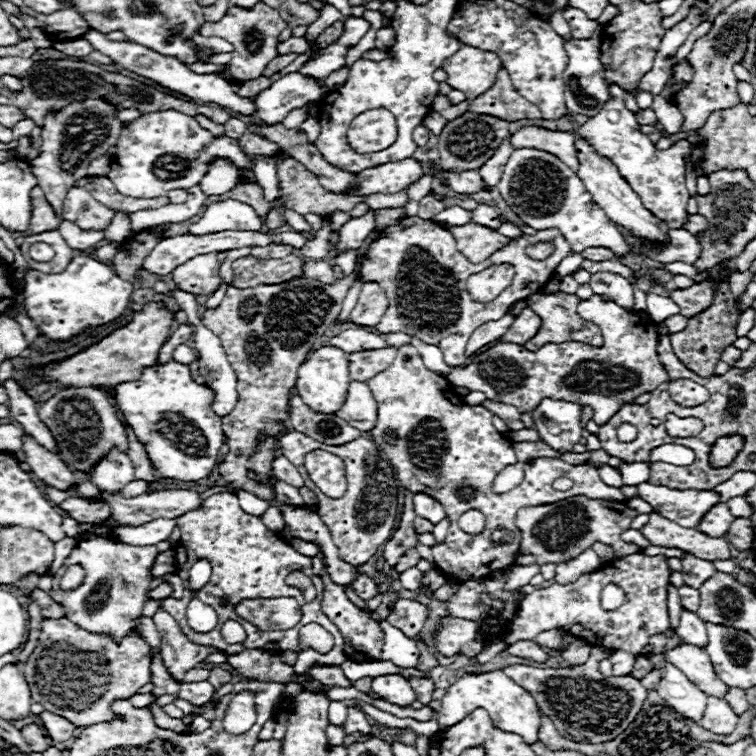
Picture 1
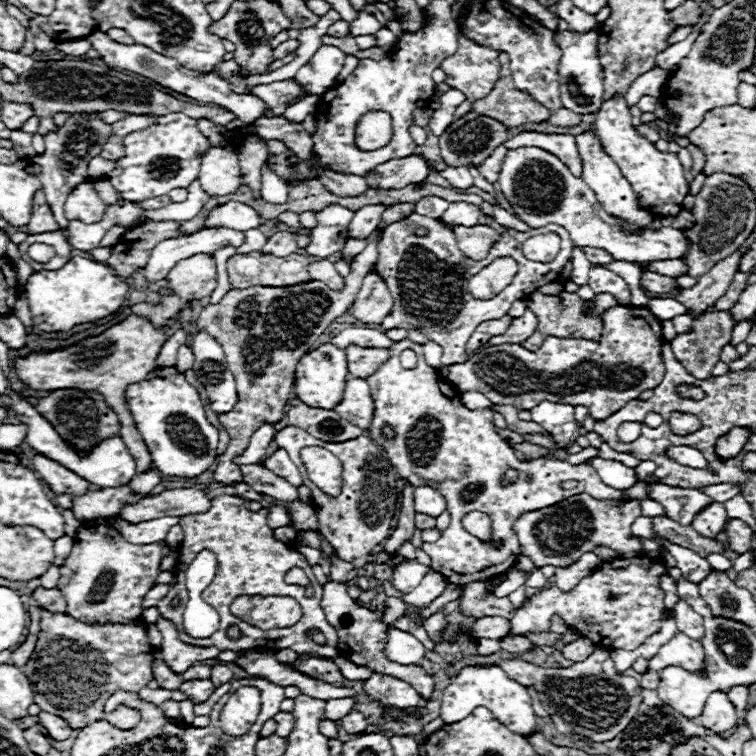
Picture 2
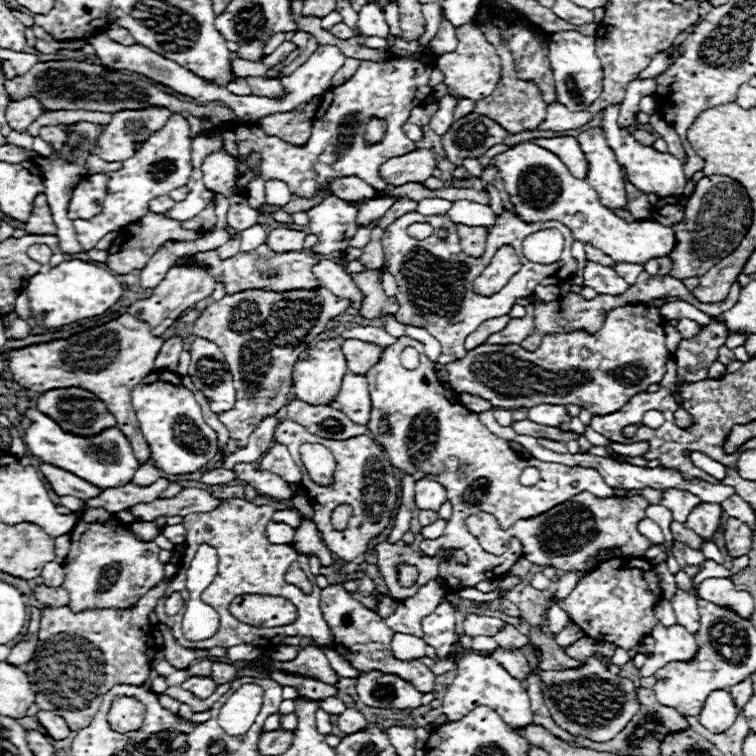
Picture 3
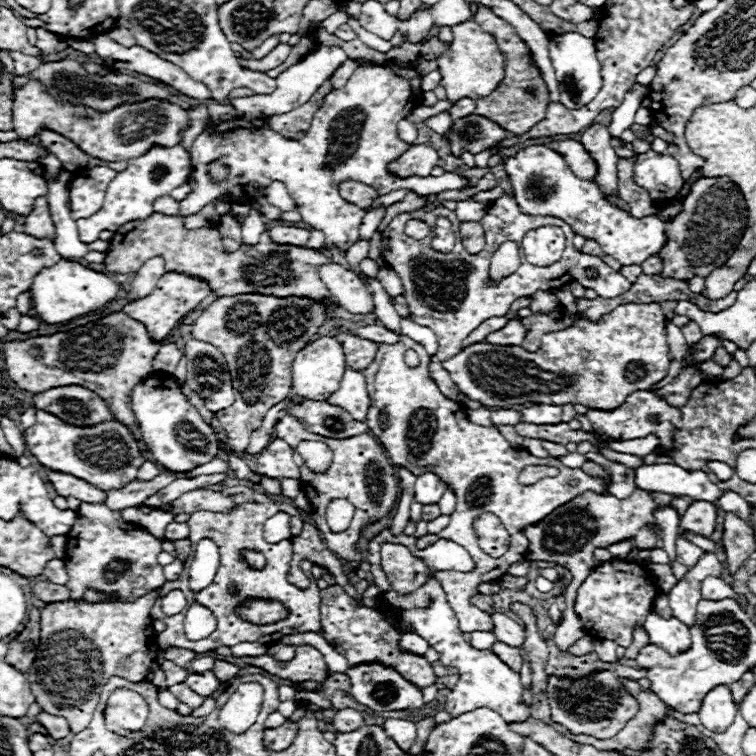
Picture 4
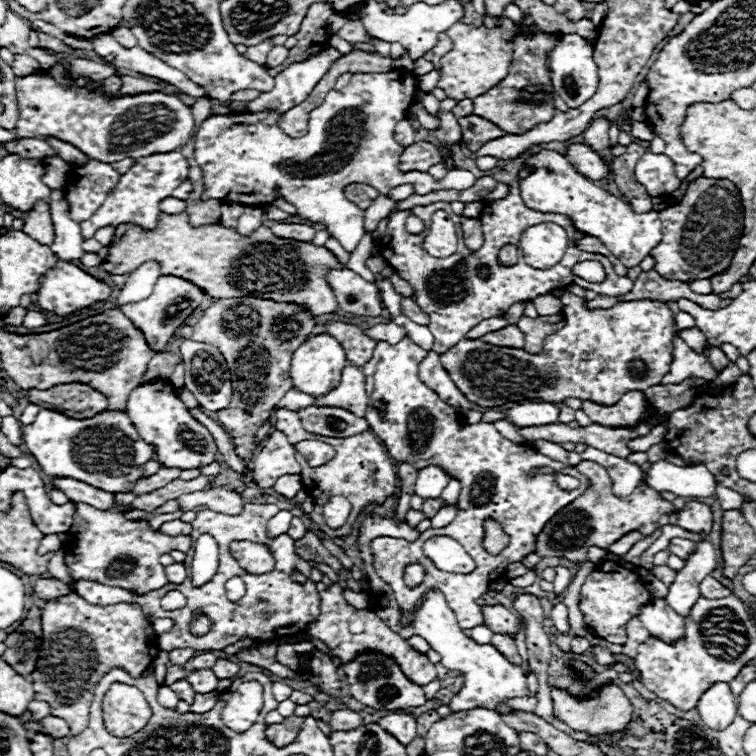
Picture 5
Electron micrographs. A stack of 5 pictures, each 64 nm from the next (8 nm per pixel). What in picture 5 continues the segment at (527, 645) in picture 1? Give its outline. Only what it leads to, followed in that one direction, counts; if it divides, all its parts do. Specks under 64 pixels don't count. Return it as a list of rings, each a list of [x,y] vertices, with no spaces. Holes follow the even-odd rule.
[[[484,606],[482,612],[484,612],[486,626],[494,634],[500,632],[504,636],[516,638],[516,634],[518,634],[518,618],[510,610],[506,610],[504,606]]]

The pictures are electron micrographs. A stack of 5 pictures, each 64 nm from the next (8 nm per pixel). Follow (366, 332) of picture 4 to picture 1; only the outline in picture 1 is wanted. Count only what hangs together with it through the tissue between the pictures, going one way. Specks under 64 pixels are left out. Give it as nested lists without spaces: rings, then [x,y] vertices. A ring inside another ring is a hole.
[[[344,330],[342,334],[330,338],[330,344],[340,348],[346,354],[388,346],[386,340],[380,334],[372,334],[372,332],[366,332],[366,330]]]

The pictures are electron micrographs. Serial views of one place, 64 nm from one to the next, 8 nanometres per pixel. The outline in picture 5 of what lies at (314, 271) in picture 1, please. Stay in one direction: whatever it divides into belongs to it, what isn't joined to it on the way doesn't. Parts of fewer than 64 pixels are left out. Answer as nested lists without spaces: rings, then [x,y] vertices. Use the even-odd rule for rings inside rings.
[[[348,268],[328,272],[328,282],[336,292],[340,310],[356,316],[380,316],[380,300],[374,284],[366,282]]]

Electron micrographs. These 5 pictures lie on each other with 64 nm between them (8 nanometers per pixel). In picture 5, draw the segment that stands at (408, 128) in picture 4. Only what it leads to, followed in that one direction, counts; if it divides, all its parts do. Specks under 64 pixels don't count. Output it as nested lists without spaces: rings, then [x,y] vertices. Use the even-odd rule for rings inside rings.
[[[400,120],[400,124],[396,124],[396,130],[394,130],[394,140],[398,144],[414,144],[414,128],[408,120]]]

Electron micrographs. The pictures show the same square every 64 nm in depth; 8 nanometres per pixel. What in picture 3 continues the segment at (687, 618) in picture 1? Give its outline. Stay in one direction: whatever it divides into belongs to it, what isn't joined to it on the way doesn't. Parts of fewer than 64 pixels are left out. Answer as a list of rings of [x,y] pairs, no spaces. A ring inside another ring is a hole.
[[[676,592],[676,596],[672,598],[672,608],[676,614],[676,622],[684,628],[688,628],[688,632],[696,634],[700,630],[700,614],[696,610],[696,598],[692,594],[686,592]]]

